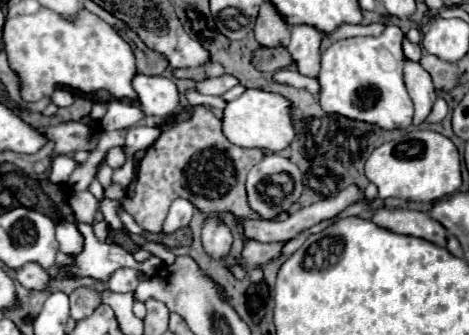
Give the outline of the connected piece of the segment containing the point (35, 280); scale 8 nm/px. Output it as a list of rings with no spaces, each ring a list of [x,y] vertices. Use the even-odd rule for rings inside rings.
[[[28,263],[16,271],[16,279],[26,289],[44,289],[50,283],[50,275],[36,263]]]

